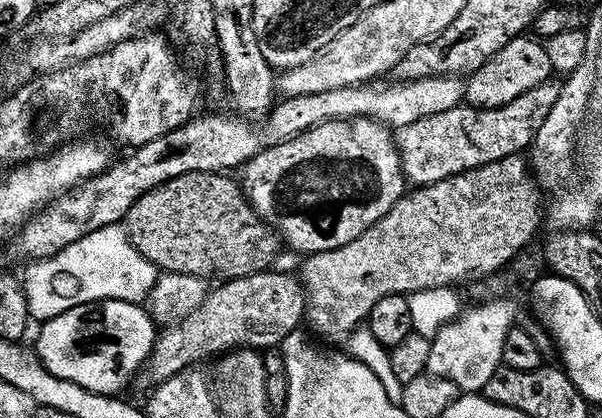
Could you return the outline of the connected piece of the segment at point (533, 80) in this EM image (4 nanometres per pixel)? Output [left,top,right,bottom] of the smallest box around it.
[466,36,553,110]

